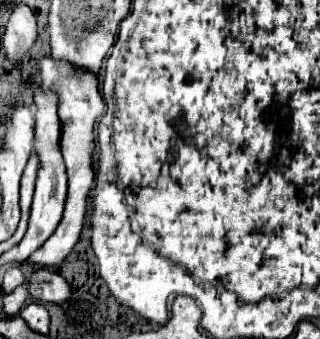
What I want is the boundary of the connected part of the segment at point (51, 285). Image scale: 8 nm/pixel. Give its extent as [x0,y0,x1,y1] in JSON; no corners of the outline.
[29,270,71,304]

